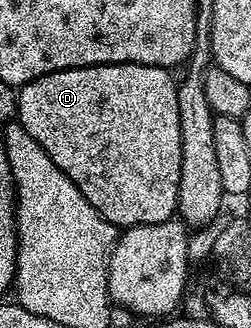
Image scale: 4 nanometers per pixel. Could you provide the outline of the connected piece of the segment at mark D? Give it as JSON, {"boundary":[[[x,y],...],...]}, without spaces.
{"boundary":[[[88,65],[78,69],[55,71],[51,75],[43,75],[31,83],[17,89],[16,120],[51,155],[55,167],[63,171],[83,191],[83,199],[103,215],[112,225],[128,227],[131,225],[158,225],[170,220],[177,213],[177,196],[179,195],[179,167],[181,166],[181,136],[179,135],[179,99],[177,98],[178,82],[168,68],[159,65]]]}

